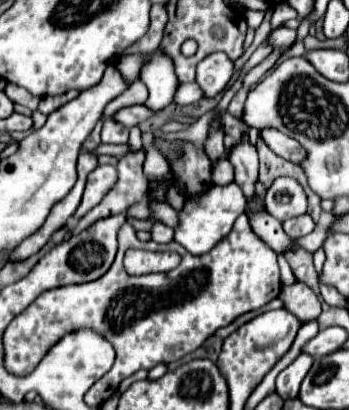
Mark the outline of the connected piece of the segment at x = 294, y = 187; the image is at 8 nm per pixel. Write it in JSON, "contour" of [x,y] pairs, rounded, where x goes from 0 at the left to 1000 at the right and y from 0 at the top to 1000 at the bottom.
{"contour":[[[797,434],[762,468],[762,507],[802,541],[865,527],[877,522],[877,473],[842,434]]]}

